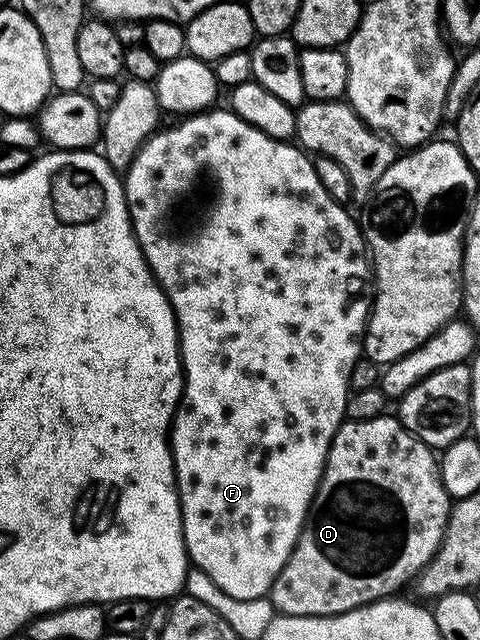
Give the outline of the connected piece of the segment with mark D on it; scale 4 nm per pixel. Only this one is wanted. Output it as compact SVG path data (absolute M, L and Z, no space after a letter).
M384 413L371 419L347 419L335 433L328 450L326 463L323 467L323 476L318 483L315 496L307 511L307 518L301 528L299 539L291 551L284 567L272 584L269 600L281 615L340 615L363 607L366 603L374 603L376 599L385 599L394 596L403 586L410 584L413 577L418 576L424 566L435 557L435 552L443 543L443 534L447 528L447 518L451 515L453 500L448 495L445 485L439 476L439 460L436 452L425 441L409 433L394 414Z

